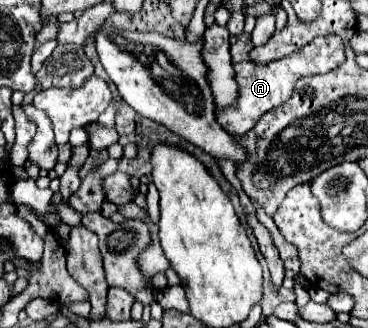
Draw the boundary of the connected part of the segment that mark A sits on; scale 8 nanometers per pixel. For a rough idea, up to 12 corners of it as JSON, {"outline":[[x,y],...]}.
{"outline":[[250,33],[230,39],[240,101],[216,113],[232,135],[290,97],[298,77],[344,61],[340,37],[256,67]]}

